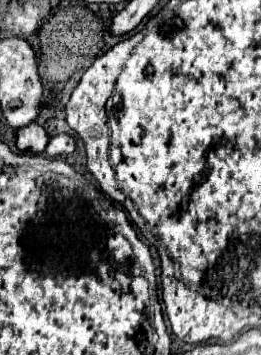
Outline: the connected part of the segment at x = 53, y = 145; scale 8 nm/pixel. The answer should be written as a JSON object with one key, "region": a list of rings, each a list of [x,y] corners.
{"region":[[[58,134],[58,136],[52,136],[48,146],[46,146],[46,154],[56,158],[56,156],[66,156],[66,154],[72,154],[76,150],[76,140],[70,136],[70,134]]]}

